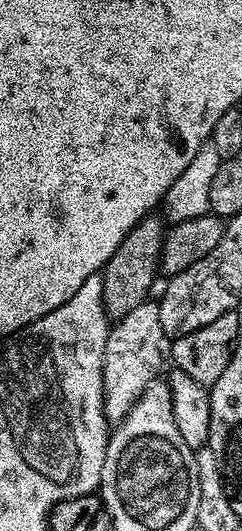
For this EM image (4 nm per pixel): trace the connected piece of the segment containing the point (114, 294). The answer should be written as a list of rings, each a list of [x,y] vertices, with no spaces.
[[[151,212],[120,240],[120,248],[112,252],[105,270],[101,271],[102,283],[104,284],[104,308],[106,316],[111,320],[117,320],[128,316],[132,308],[144,304],[150,297],[150,289],[154,281],[160,278],[162,265],[162,245],[166,239],[167,223],[157,213]]]

